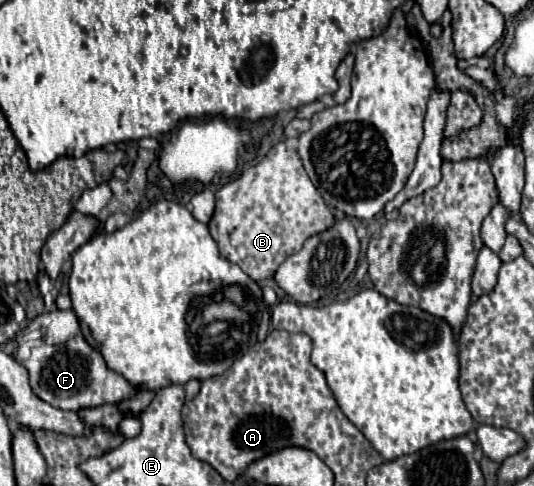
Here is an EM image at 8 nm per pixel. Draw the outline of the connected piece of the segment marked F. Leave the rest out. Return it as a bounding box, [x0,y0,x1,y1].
[22,330,136,410]

